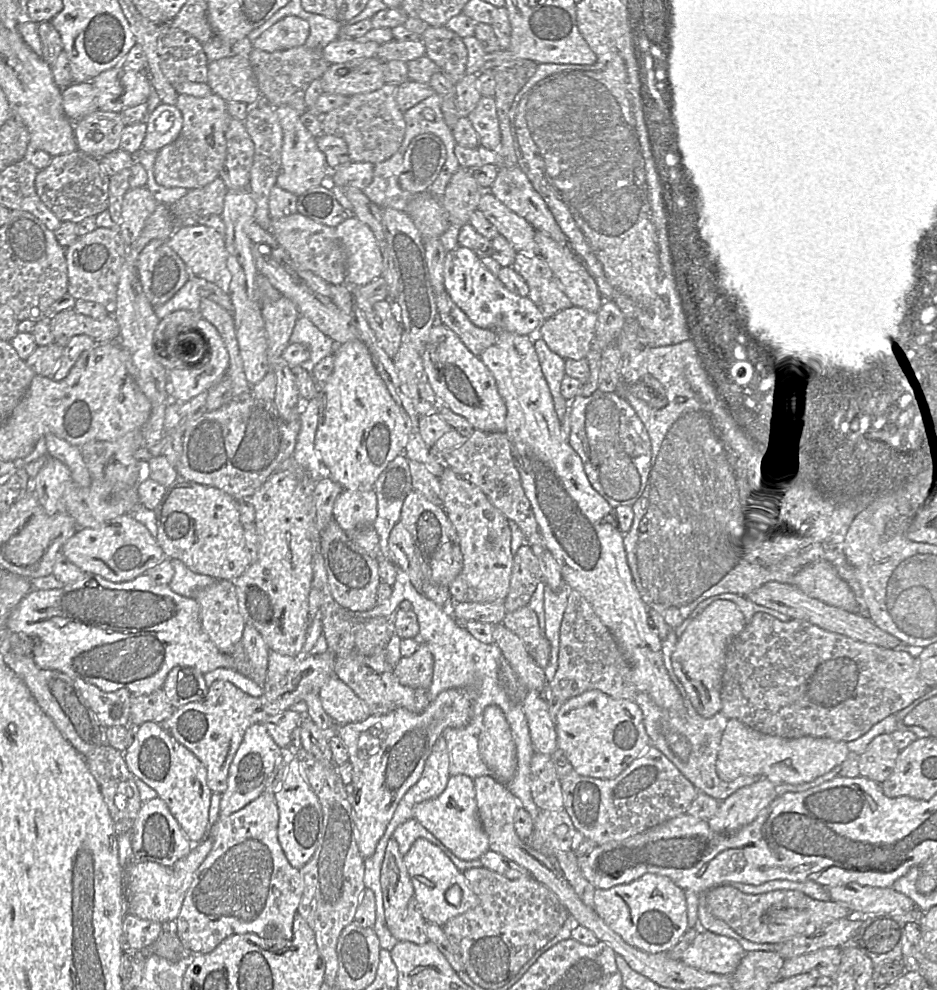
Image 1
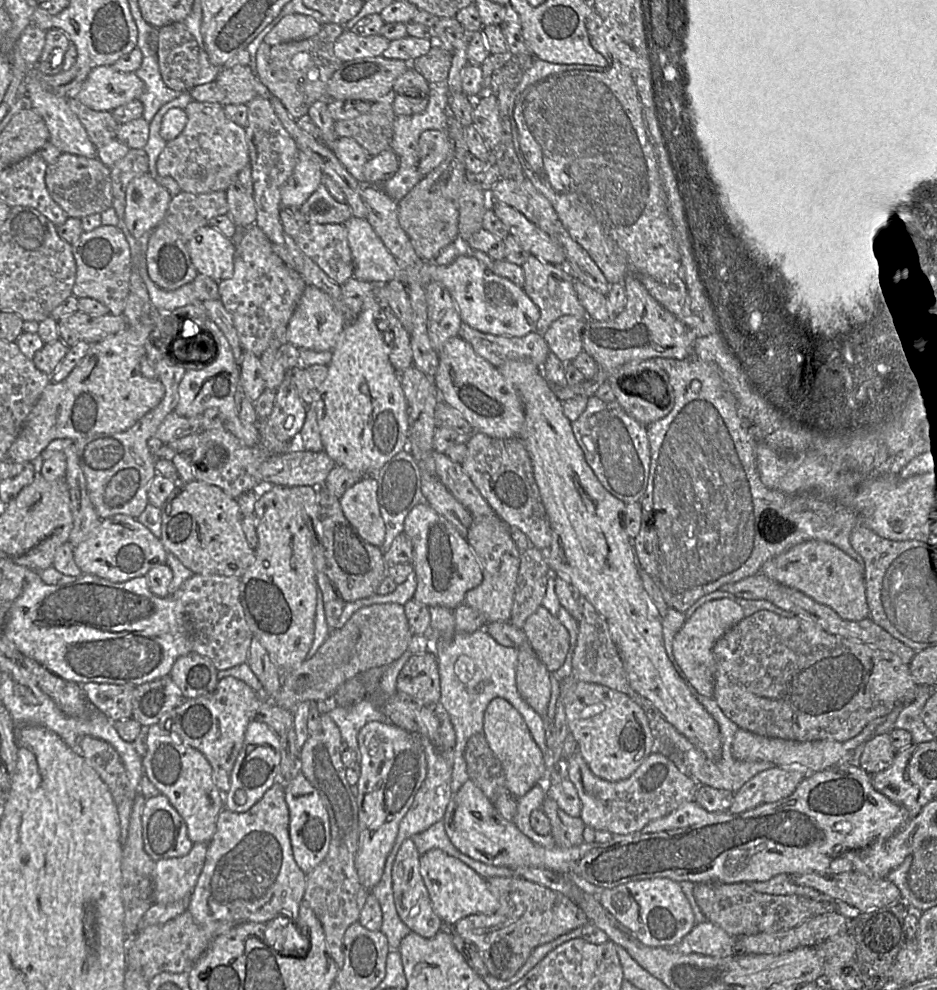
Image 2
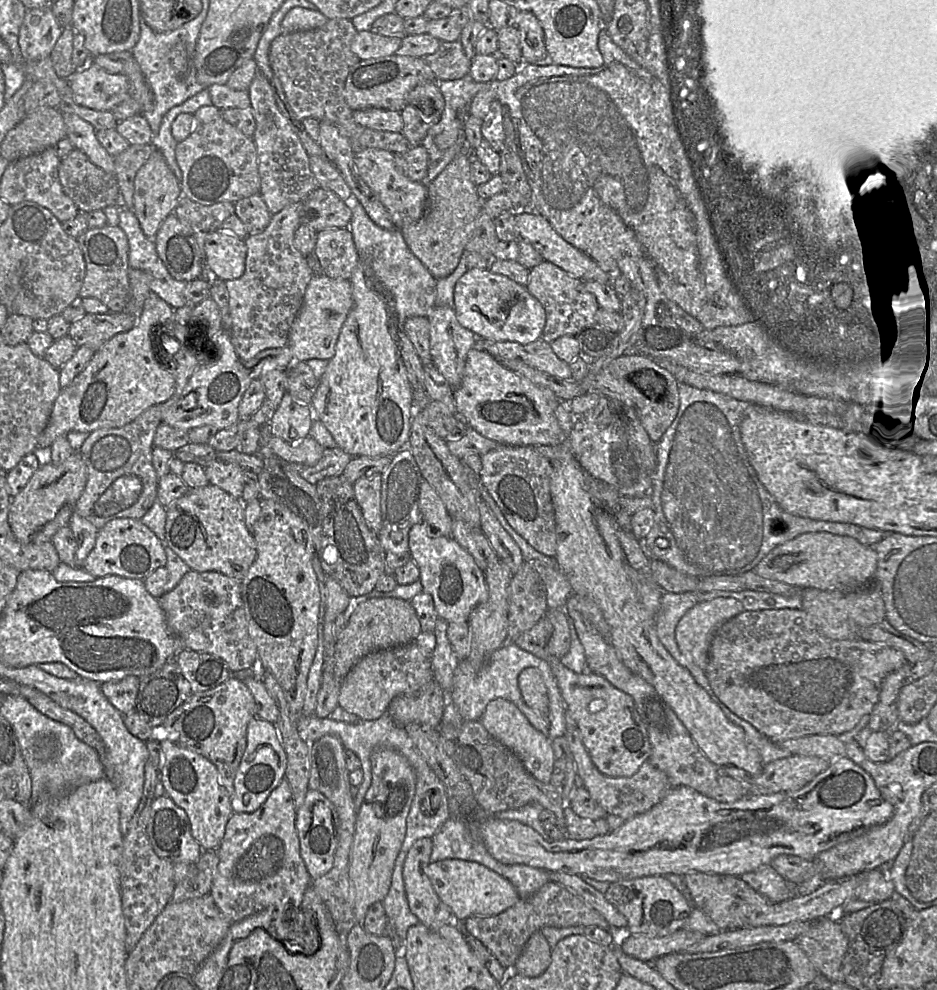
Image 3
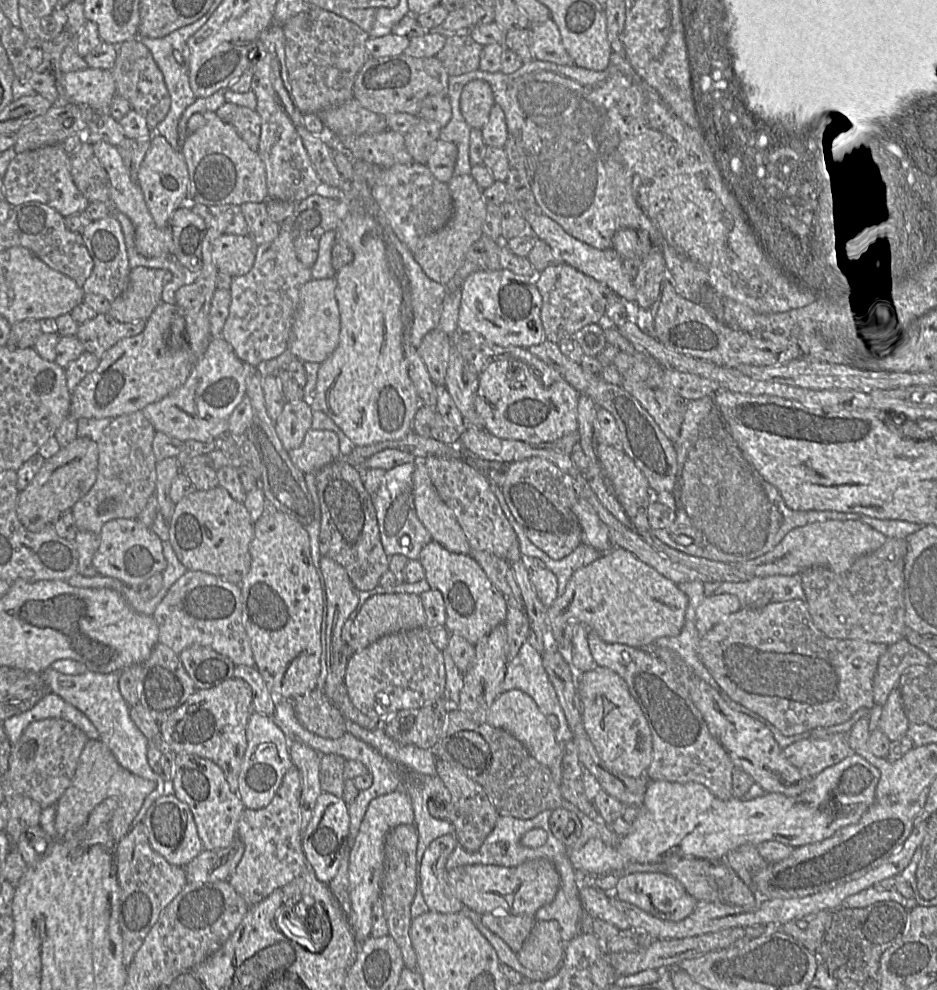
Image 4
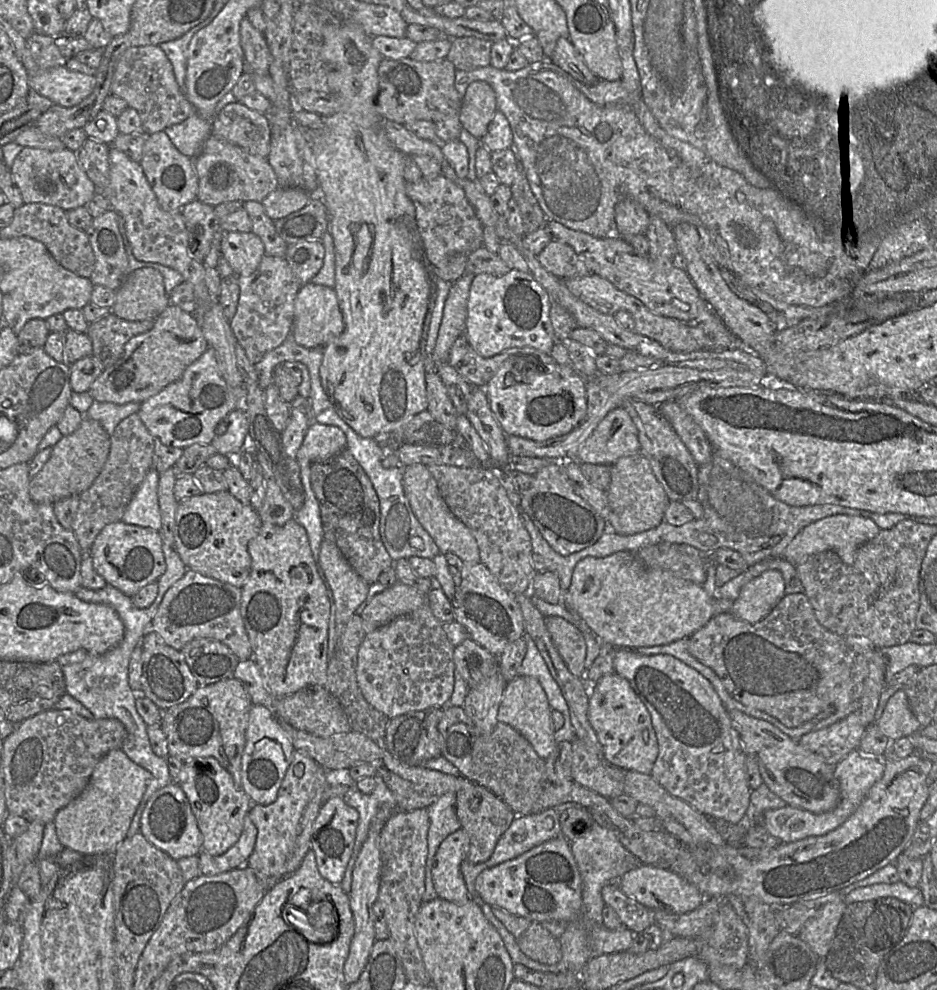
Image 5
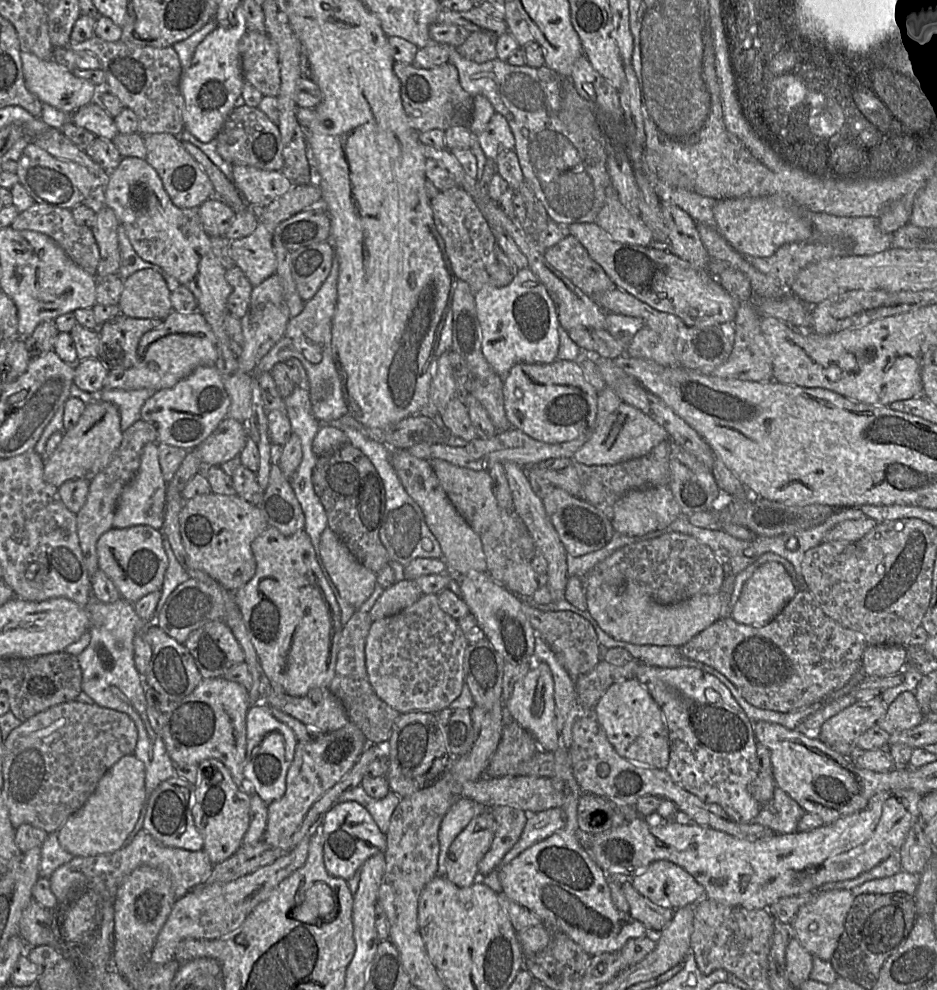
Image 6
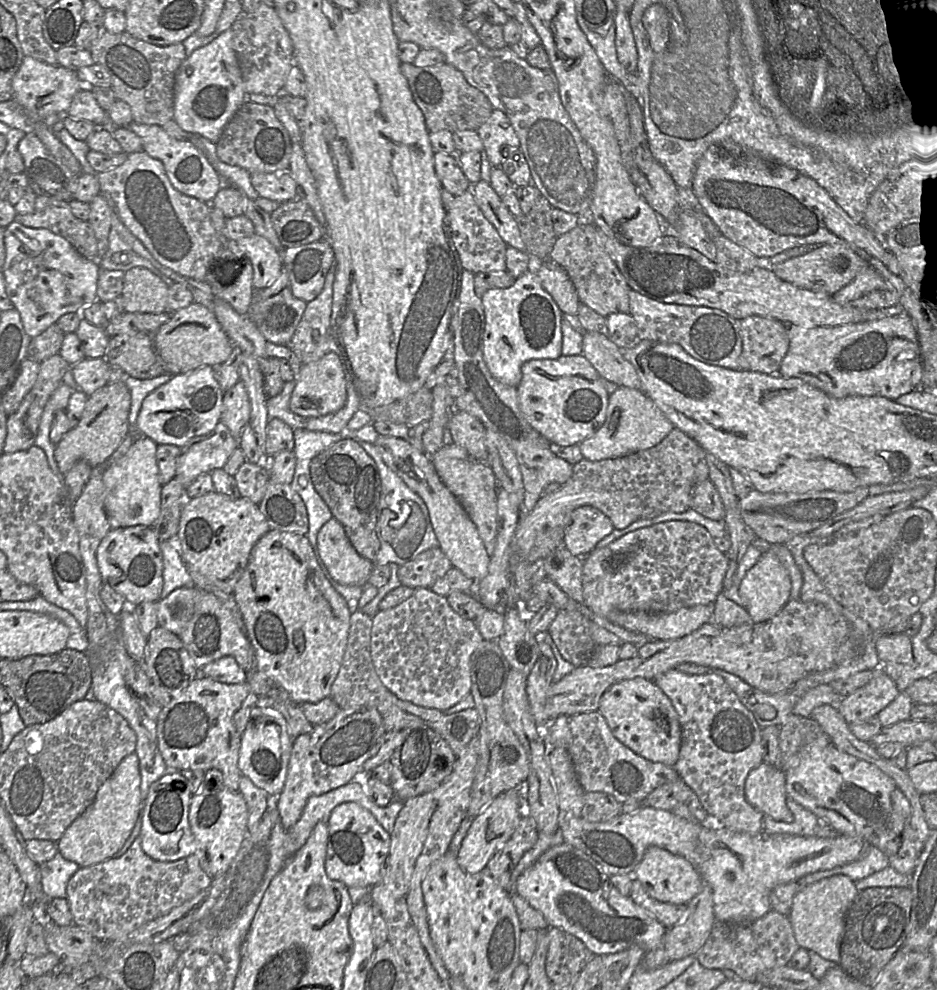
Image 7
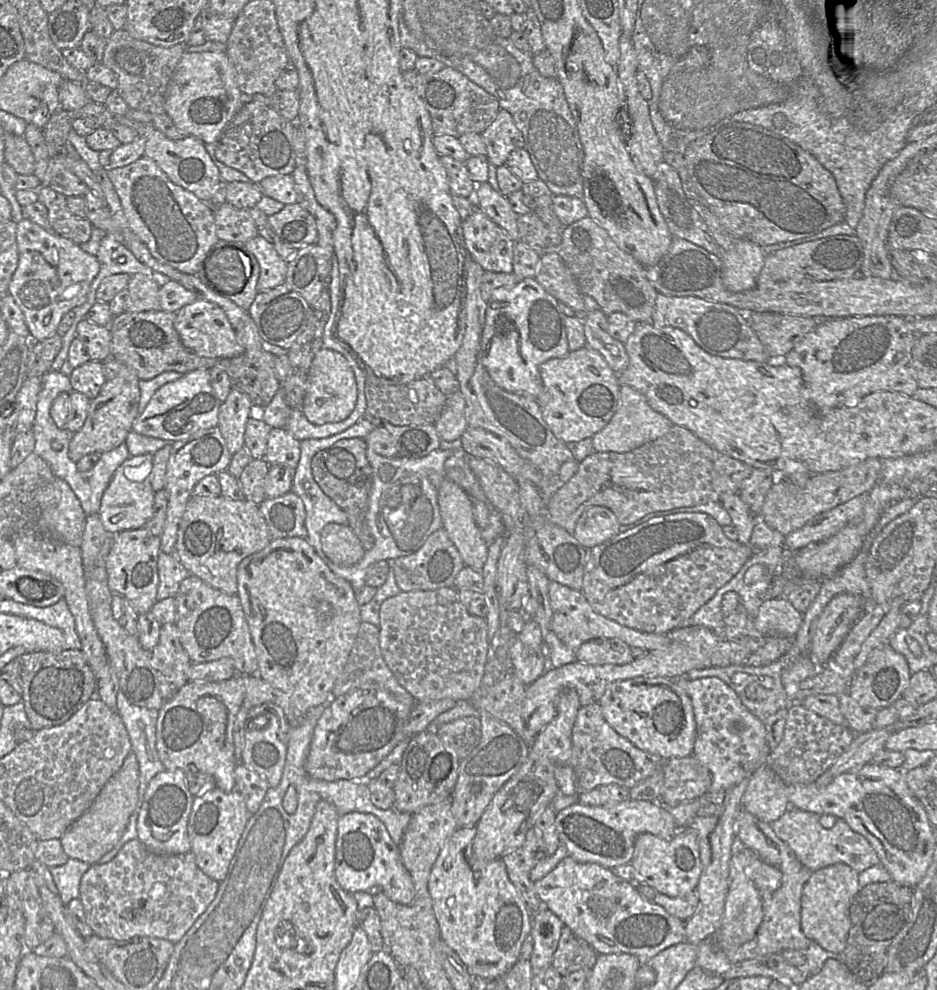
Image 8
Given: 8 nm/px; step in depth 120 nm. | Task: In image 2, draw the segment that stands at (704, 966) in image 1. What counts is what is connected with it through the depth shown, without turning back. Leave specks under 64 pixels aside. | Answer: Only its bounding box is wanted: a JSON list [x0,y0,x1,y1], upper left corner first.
[664,921,737,957]

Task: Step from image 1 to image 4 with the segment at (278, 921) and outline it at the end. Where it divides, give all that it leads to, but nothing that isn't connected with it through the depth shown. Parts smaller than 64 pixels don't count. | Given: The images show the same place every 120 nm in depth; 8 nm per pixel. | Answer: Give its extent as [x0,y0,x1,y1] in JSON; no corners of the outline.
[230,764,308,907]

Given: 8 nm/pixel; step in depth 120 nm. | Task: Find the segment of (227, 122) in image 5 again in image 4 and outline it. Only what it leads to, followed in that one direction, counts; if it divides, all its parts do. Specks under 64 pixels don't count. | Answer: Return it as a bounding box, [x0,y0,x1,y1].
[216,103,261,151]

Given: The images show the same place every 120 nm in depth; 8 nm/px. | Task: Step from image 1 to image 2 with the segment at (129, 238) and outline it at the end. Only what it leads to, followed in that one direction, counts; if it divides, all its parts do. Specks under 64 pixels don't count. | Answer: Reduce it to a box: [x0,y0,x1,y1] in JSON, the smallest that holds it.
[122,173,169,240]

